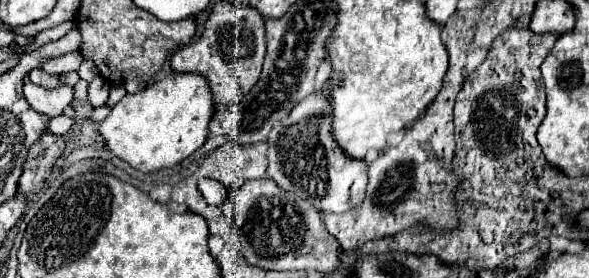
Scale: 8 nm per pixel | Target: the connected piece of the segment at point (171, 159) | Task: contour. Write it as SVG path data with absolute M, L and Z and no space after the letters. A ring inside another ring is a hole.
M171 73L169 77L147 85L145 89L125 95L107 115L107 119L99 125L99 135L105 141L105 147L119 157L121 161L129 163L133 169L143 173L153 173L165 167L175 167L193 151L197 151L207 139L207 127L213 117L213 97L207 85L207 79L195 73Z

